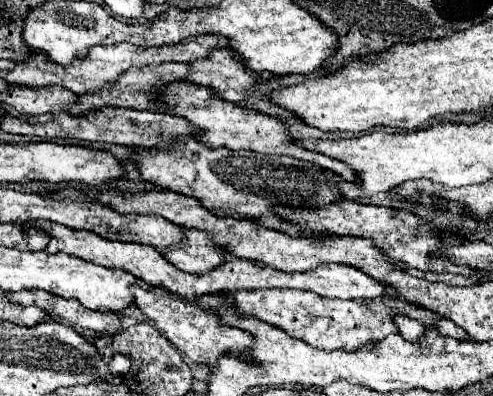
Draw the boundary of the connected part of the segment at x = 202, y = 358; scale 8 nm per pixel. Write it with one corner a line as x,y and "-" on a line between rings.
133,286
131,292
135,294
135,304
137,308
155,322
155,326
165,334
165,338
175,344
181,352
185,352
191,360
213,364
219,360
219,356
227,352
245,352
249,344
253,342
253,336
245,330
233,328
233,326
223,326
213,314
207,314
205,310
191,306
189,302
183,302
183,298
171,294
165,290
165,296
155,296
149,290
143,290
139,286

